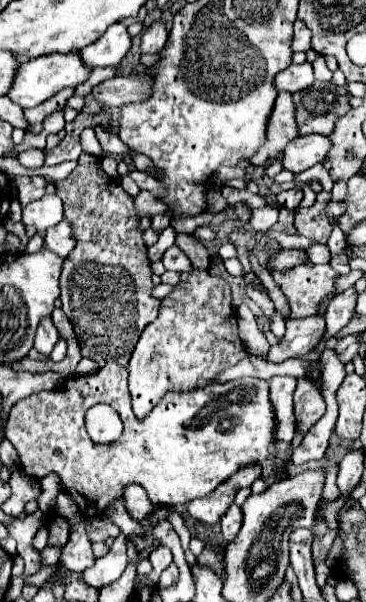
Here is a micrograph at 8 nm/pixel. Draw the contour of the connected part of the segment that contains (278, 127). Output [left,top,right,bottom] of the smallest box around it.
[249,91,299,165]

